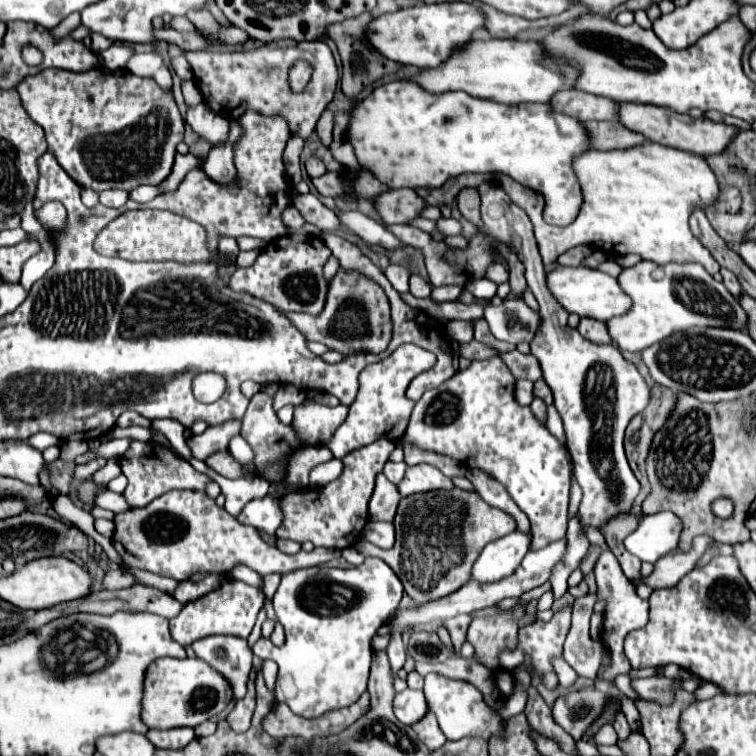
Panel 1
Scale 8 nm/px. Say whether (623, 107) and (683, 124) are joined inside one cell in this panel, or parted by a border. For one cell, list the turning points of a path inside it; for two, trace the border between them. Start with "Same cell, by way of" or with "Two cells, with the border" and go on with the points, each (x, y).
Same cell, by way of (671, 131)

